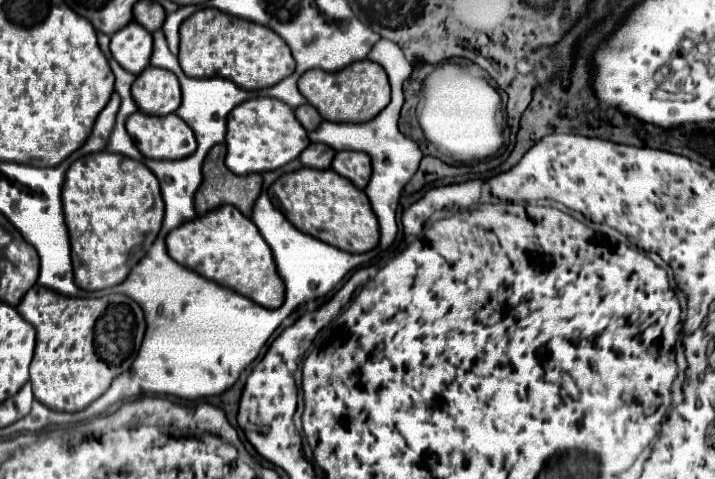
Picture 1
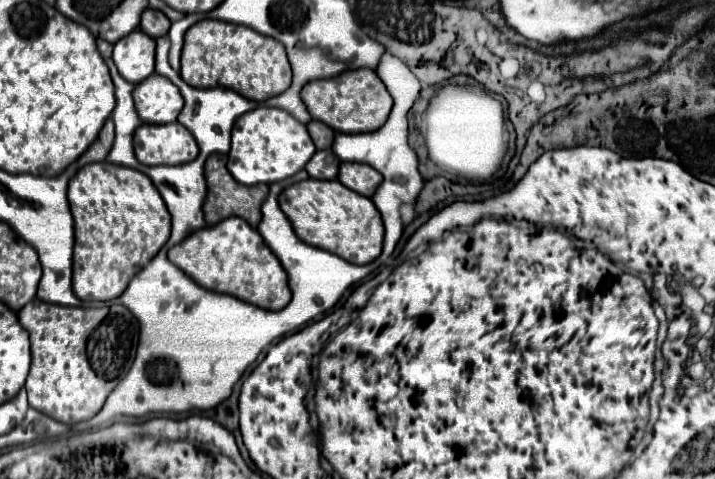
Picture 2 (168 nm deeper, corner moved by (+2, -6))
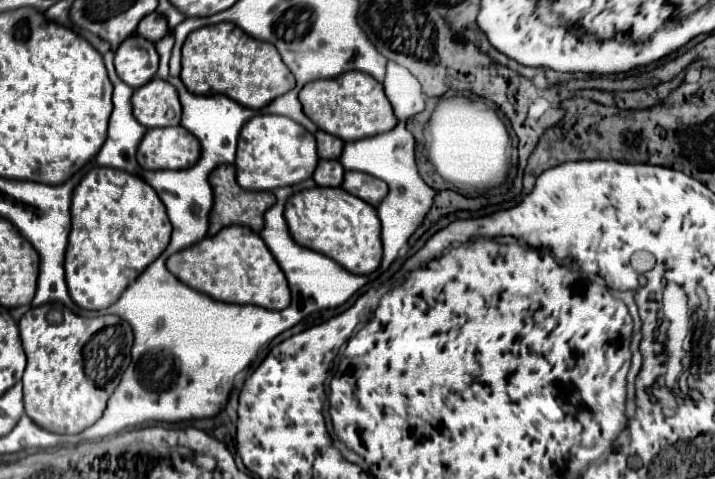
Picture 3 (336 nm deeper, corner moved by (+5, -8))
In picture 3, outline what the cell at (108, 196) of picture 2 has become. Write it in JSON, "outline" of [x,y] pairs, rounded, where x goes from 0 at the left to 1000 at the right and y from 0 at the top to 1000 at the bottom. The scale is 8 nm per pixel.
{"outline":[[[133,347],[122,359],[122,367],[102,401],[99,455],[102,476],[91,530],[91,585],[97,618],[110,643],[119,647],[152,643],[169,618],[178,593],[183,593],[217,539],[225,534],[239,501],[239,463],[234,455],[231,426],[222,418],[220,401],[194,367],[161,351]]]}

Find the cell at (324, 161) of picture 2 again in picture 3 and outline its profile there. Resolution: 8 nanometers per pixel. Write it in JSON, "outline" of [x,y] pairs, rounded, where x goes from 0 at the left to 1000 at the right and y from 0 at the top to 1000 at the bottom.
{"outline":[[[446,334],[446,347],[438,363],[438,376],[443,380],[443,388],[460,388],[460,392],[471,392],[480,380],[480,363],[483,351],[477,347],[474,334],[463,338],[463,334]]]}

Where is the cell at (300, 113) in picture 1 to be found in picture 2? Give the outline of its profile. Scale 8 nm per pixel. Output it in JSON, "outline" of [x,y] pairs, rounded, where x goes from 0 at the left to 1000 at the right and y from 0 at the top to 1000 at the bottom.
{"outline":[[[434,251],[428,259],[431,276],[434,276],[434,288],[439,292],[442,309],[450,313],[450,309],[462,309],[464,292],[467,292],[467,271],[462,263],[456,263],[453,255],[445,255],[445,251]]]}

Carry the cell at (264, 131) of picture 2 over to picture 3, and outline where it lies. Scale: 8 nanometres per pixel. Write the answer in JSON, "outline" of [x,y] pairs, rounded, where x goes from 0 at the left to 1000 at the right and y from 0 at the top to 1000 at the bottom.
{"outline":[[[362,238],[351,246],[334,284],[331,305],[331,380],[343,397],[385,397],[410,388],[438,367],[446,338],[441,284],[401,242]]]}

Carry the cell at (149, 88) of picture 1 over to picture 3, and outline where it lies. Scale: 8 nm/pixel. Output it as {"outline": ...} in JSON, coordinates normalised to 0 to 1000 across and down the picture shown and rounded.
{"outline":[[[214,163],[203,180],[192,184],[183,213],[186,242],[203,267],[250,263],[253,255],[253,217],[248,205],[248,188],[225,163]]]}

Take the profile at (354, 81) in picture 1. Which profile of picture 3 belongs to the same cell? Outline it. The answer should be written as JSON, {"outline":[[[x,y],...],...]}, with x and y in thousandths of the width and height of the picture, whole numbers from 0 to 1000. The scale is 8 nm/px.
{"outline":[[[499,146],[483,150],[463,167],[441,167],[427,175],[418,192],[418,209],[424,217],[424,234],[443,259],[446,271],[469,280],[483,296],[536,280],[555,263],[555,246],[536,192],[536,180],[524,163]]]}

